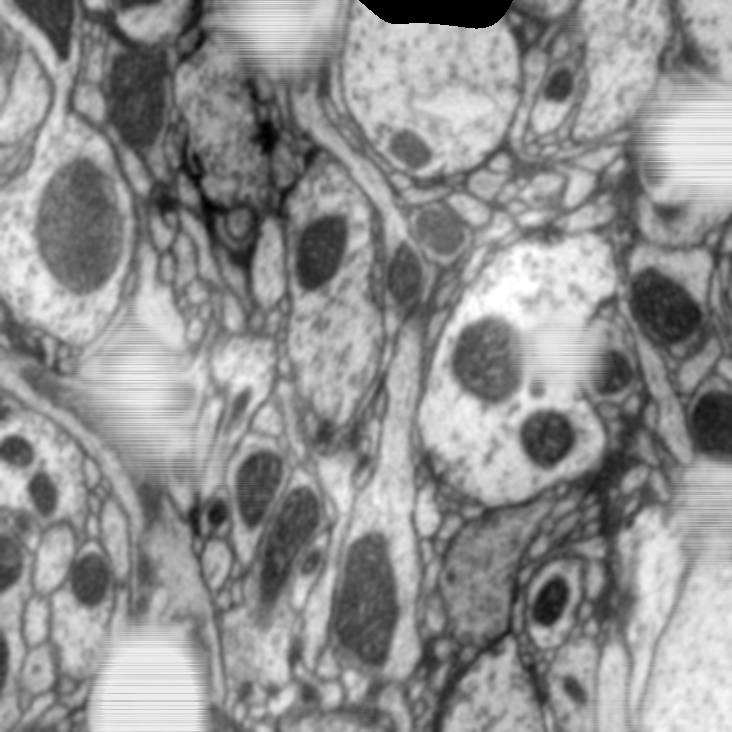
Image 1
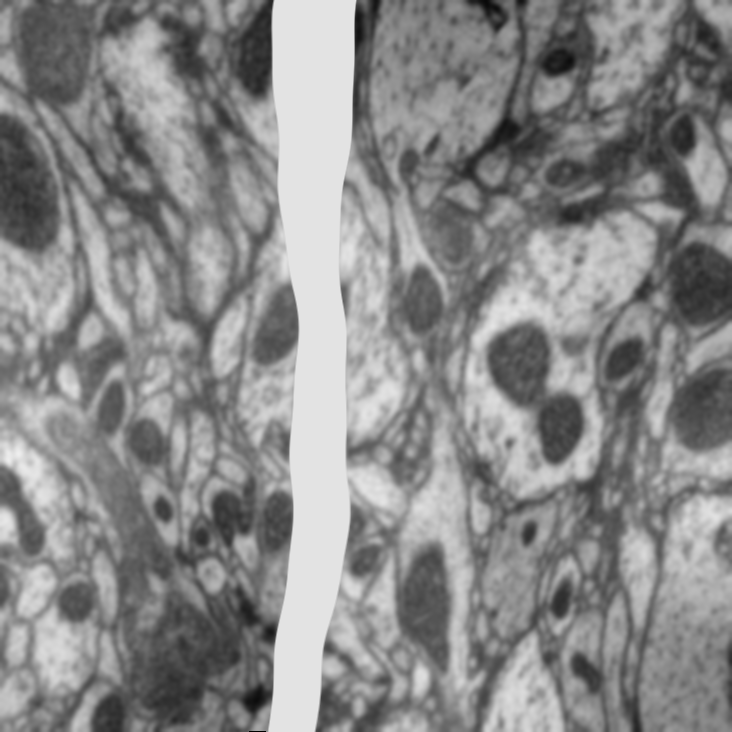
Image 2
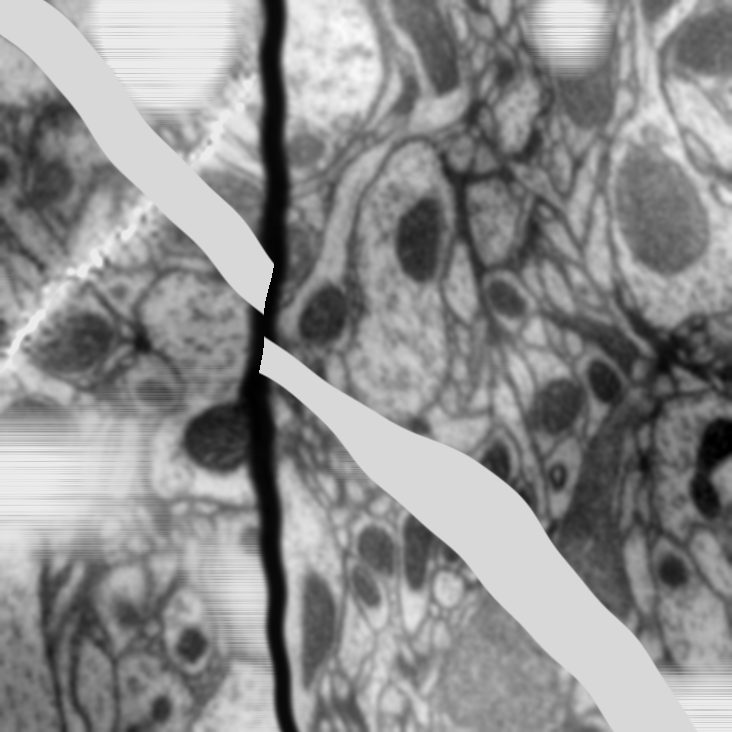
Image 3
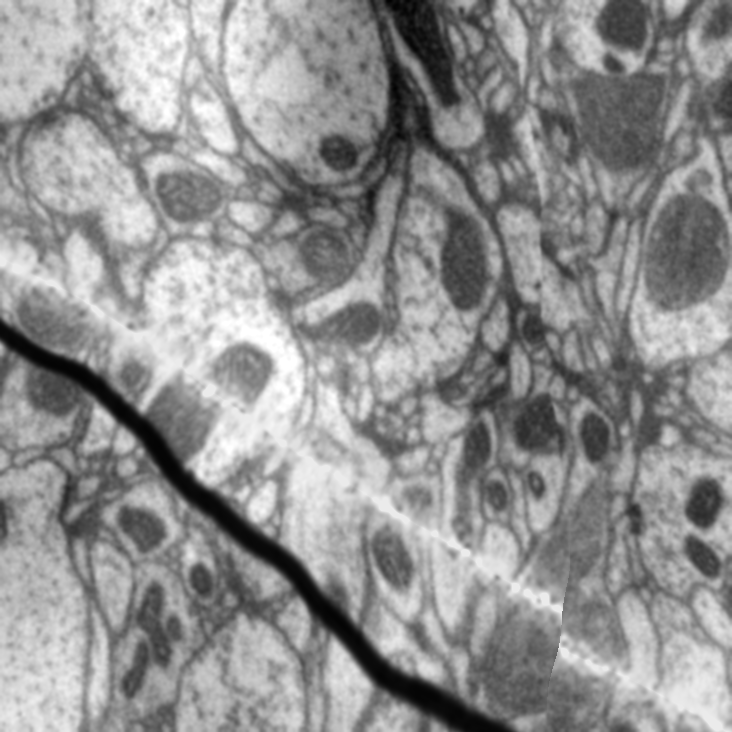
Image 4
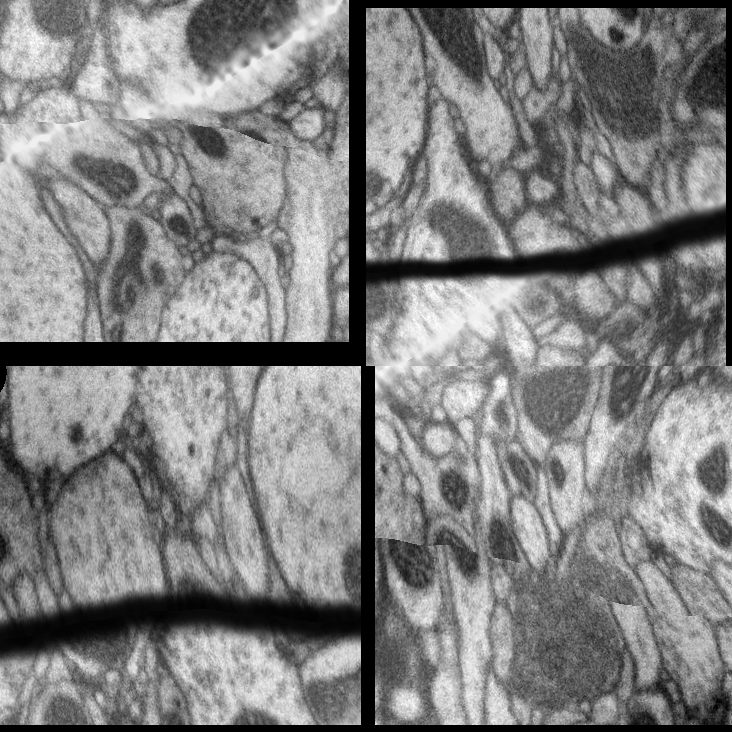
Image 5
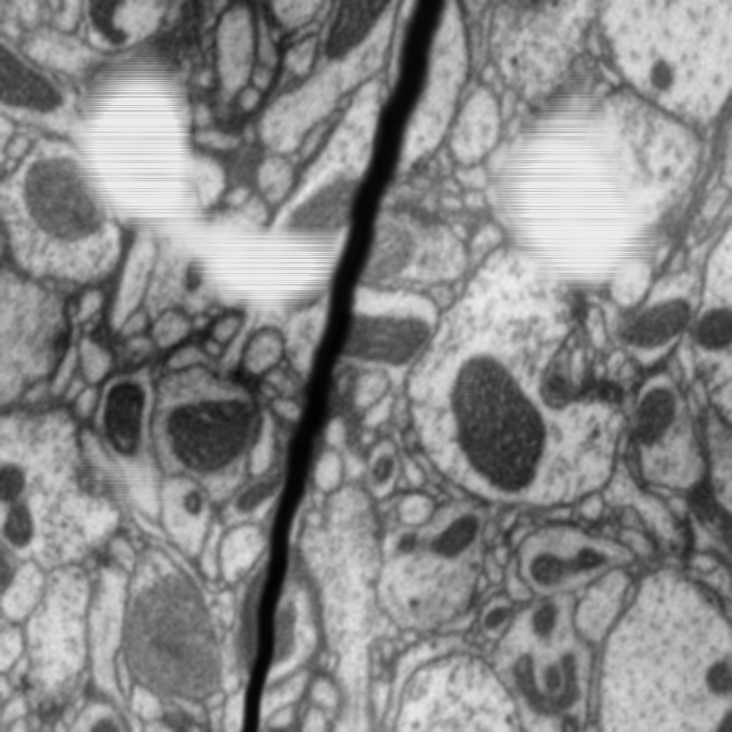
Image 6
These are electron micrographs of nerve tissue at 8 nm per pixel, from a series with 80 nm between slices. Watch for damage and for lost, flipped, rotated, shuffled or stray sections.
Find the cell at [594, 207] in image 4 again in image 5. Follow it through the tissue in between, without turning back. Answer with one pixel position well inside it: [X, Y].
[634, 206]

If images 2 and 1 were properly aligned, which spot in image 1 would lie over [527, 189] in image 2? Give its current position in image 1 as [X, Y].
[509, 205]

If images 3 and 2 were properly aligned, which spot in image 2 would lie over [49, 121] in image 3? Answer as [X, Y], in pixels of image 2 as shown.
[730, 83]

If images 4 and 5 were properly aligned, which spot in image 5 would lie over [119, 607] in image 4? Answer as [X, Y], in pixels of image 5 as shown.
[99, 258]

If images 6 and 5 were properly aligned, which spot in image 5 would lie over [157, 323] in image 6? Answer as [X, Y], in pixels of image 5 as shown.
[618, 297]

